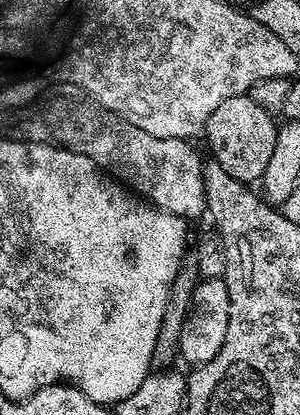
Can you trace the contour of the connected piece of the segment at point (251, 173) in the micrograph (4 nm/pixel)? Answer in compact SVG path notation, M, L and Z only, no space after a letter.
M239 94L222 100L222 104L214 108L210 120L204 126L204 134L206 139L208 138L208 146L212 149L211 157L214 161L222 164L222 168L226 168L226 172L230 172L234 180L256 184L263 179L266 163L274 153L277 129L278 122L273 115L260 108L248 94Z

